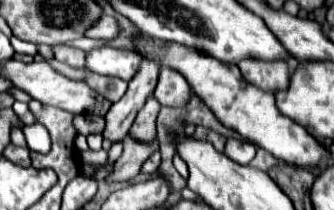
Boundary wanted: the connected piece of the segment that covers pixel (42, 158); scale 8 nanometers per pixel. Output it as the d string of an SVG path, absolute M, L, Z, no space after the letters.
M32 100L30 104L32 114L40 124L44 124L52 136L52 150L48 154L30 154L32 166L34 168L52 168L58 174L58 186L64 188L74 176L80 174L78 162L74 158L74 138L76 130L72 126L74 114L52 108L52 106L42 106L40 102Z

